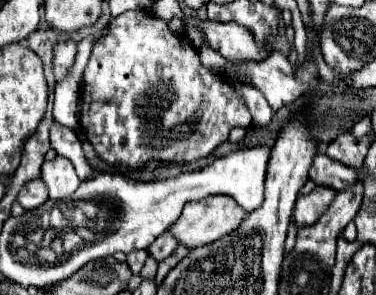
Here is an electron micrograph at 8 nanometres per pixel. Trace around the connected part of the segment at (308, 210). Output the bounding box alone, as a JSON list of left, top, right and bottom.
[292,185,336,227]

